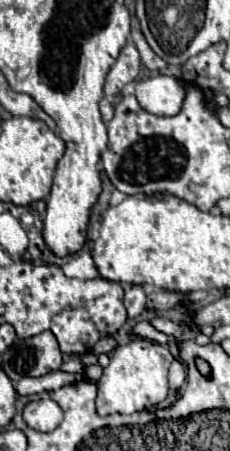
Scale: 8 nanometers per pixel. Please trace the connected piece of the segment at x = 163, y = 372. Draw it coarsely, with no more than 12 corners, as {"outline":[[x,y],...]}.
{"outline":[[135,337],[111,351],[97,413],[135,413],[169,393],[173,355]]}

